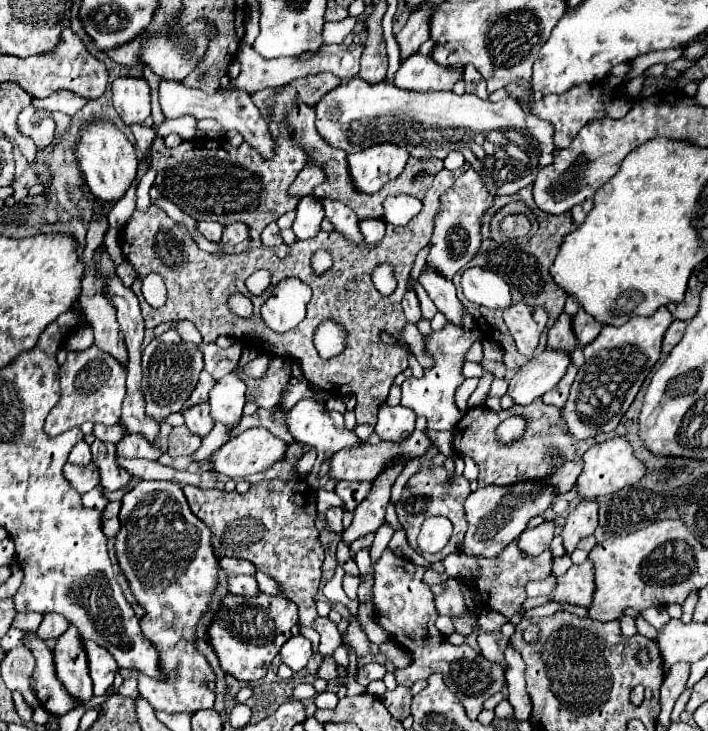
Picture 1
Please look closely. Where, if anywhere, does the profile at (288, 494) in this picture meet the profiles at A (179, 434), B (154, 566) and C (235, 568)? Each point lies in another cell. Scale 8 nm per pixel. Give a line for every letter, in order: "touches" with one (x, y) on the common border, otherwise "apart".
A: apart
B: touches (202, 521)
C: touches (242, 558)

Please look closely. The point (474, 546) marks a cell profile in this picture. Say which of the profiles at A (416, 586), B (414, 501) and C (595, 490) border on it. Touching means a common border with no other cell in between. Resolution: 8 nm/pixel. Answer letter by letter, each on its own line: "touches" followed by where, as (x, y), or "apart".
A: apart
B: touches (466, 519)
C: apart

